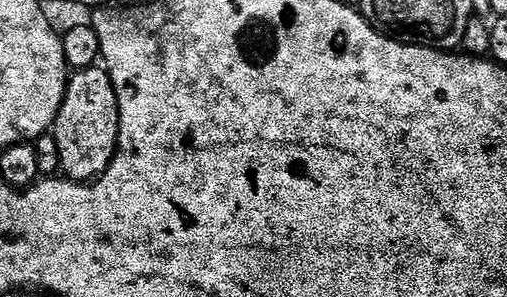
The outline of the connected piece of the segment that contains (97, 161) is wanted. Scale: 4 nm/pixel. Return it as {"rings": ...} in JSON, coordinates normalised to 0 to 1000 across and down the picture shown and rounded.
{"rings":[[[207,226],[148,239],[130,286],[130,327],[107,401],[103,461],[132,596],[148,613],[178,613],[201,589],[233,502],[233,428],[241,407],[233,306]]]}

